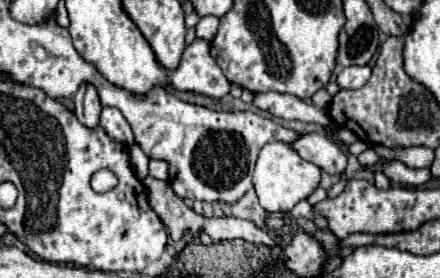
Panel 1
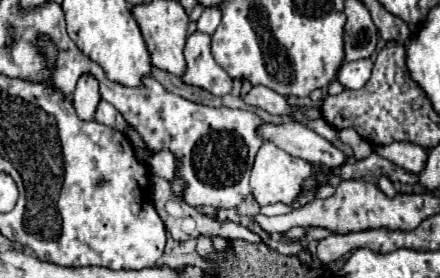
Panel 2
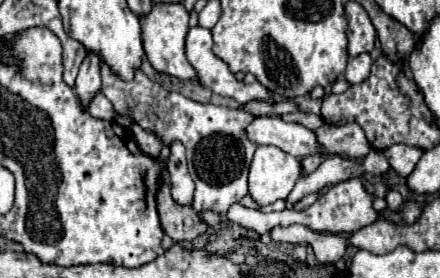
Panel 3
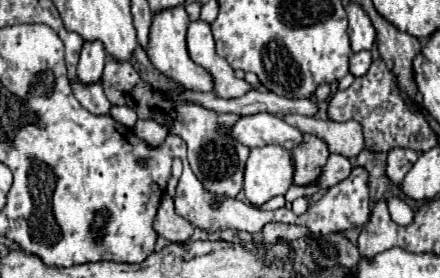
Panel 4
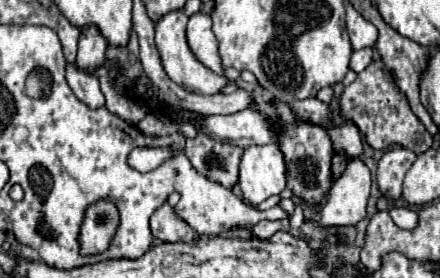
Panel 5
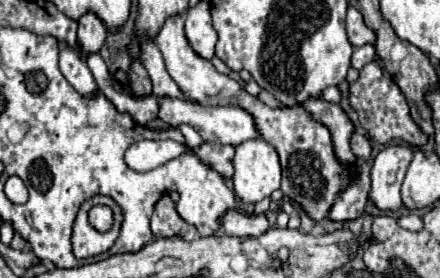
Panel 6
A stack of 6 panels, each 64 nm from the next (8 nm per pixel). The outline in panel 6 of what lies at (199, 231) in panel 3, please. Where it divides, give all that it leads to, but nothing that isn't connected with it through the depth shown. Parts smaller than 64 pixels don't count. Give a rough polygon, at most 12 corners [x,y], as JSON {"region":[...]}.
{"region":[[168,196],[156,204],[150,224],[156,238],[192,240],[196,230],[178,216]]}

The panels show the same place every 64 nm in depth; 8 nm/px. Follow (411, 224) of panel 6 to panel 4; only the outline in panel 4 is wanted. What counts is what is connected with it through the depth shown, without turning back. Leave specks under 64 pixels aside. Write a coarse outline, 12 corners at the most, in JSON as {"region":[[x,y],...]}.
{"region":[[388,198],[392,220],[410,224],[414,212],[402,198]]}

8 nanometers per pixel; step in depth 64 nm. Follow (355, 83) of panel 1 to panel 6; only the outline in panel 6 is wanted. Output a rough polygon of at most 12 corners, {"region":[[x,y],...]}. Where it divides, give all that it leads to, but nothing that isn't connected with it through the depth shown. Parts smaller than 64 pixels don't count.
{"region":[[372,44],[354,48],[352,68],[360,70],[376,58]]}

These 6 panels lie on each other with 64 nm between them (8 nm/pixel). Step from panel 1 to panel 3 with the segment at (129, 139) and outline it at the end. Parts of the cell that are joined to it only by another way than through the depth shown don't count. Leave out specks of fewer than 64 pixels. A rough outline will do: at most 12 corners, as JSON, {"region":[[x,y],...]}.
{"region":[[102,92],[88,106],[98,120],[116,120],[112,104]]}

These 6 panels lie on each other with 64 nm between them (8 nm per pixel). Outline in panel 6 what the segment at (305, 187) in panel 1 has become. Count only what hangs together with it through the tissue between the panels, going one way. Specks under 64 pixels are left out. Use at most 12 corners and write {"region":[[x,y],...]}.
{"region":[[264,140],[236,146],[234,192],[260,202],[280,188],[278,152]]}

